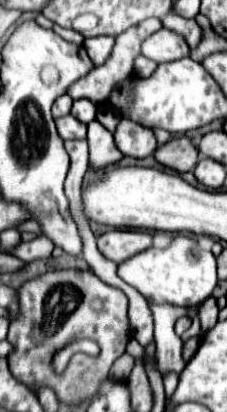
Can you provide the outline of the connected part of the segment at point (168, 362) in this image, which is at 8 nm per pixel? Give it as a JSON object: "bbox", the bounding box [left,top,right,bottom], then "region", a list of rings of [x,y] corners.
{"bbox":[148,300,198,372],"region":[[[148,300],[152,318],[154,318],[154,340],[156,340],[156,362],[158,370],[174,370],[182,372],[186,366],[182,360],[182,350],[180,350],[180,336],[174,332],[174,324],[182,316],[198,316],[198,308],[180,308],[172,304],[156,304]]]}

